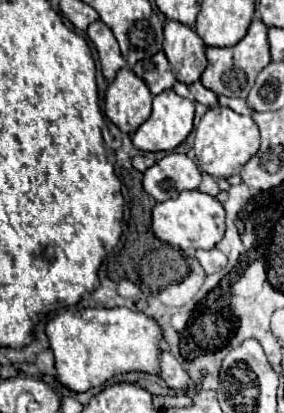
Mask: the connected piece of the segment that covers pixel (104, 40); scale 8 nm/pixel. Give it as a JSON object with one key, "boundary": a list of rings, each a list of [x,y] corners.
{"boundary":[[[102,21],[92,23],[86,33],[98,52],[100,65],[102,65],[102,75],[106,77],[106,81],[112,81],[122,67],[128,67],[128,63],[120,55],[118,41],[114,39],[114,33]]]}

